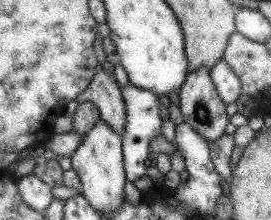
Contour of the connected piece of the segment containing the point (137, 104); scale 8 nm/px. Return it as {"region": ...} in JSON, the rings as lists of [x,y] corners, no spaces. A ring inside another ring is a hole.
{"region":[[[118,57],[114,66],[114,78],[119,84],[126,105],[127,122],[125,122],[125,134],[123,135],[125,174],[128,174],[129,182],[133,183],[146,174],[147,166],[145,166],[145,160],[153,158],[151,153],[152,140],[161,135],[161,126],[163,124],[163,120],[159,114],[161,103],[153,91],[143,90],[141,87],[133,84]]]}

